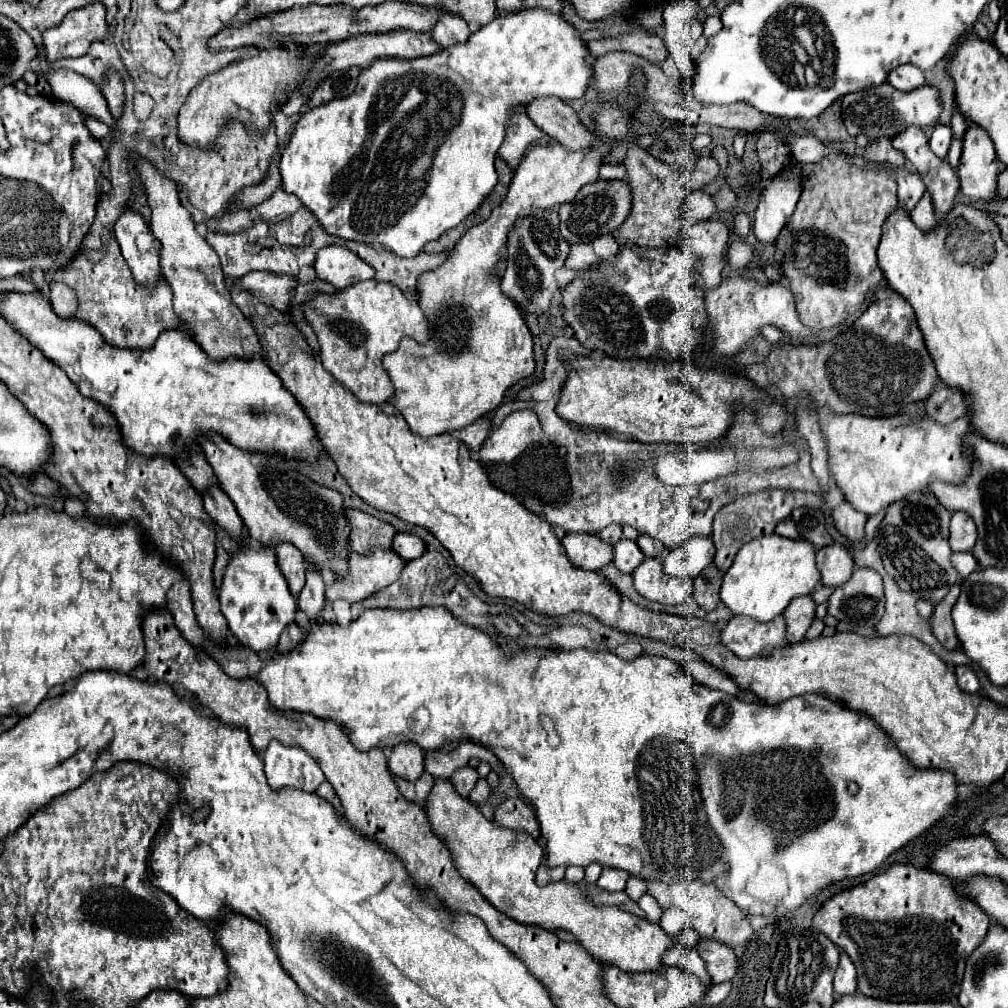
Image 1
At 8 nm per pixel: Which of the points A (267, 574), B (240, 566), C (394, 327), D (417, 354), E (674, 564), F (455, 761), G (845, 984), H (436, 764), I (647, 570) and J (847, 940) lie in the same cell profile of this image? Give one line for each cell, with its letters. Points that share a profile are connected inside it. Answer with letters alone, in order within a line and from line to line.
A B
C
D
E
F H
G
I
J

